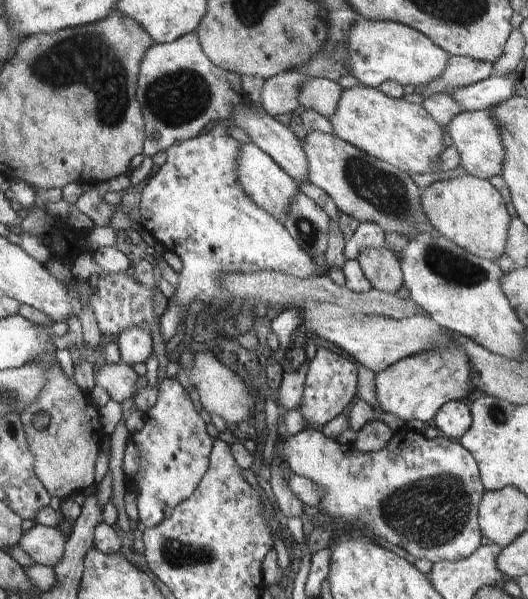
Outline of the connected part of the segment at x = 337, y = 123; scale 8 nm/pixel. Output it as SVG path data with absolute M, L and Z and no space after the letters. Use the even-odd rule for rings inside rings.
M360 85L358 87L352 87L351 89L343 89L341 97L337 106L337 111L333 114L330 122L332 123L335 135L344 142L363 150L366 154L376 157L377 159L383 160L384 162L390 163L396 166L405 173L414 172L416 174L426 174L427 172L437 172L441 166L437 165L439 162L440 154L445 149L444 147L444 136L443 128L428 114L428 111L419 104L409 103L402 99L393 99L392 97L386 96L379 88L367 87L366 85Z

